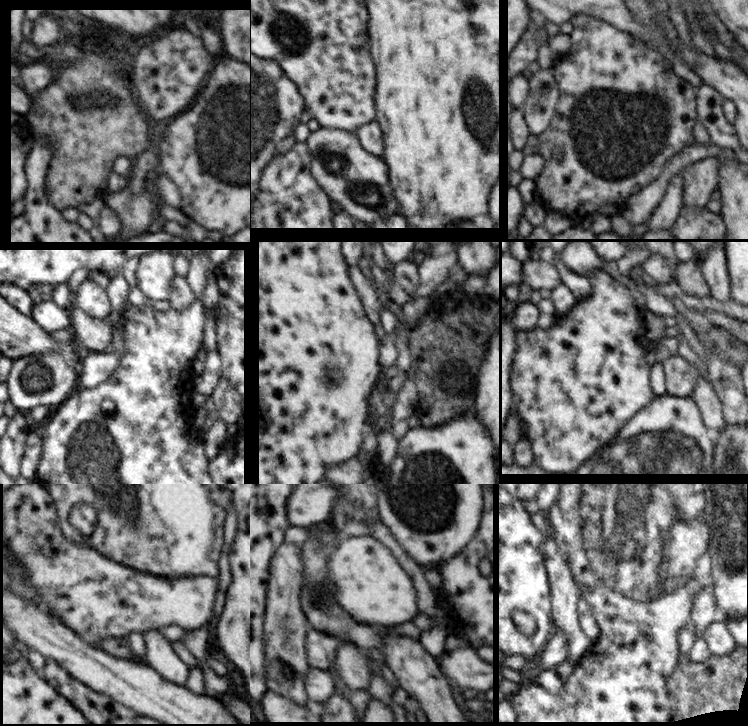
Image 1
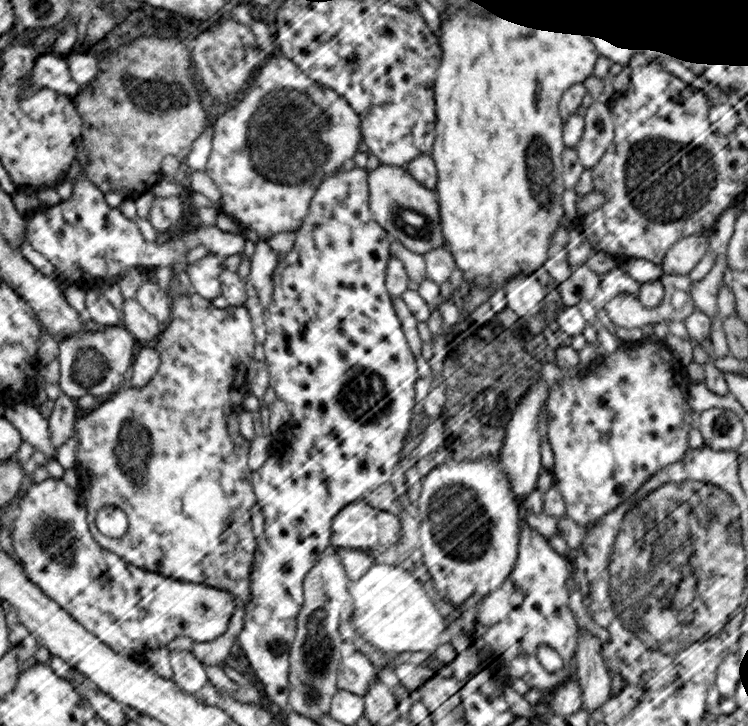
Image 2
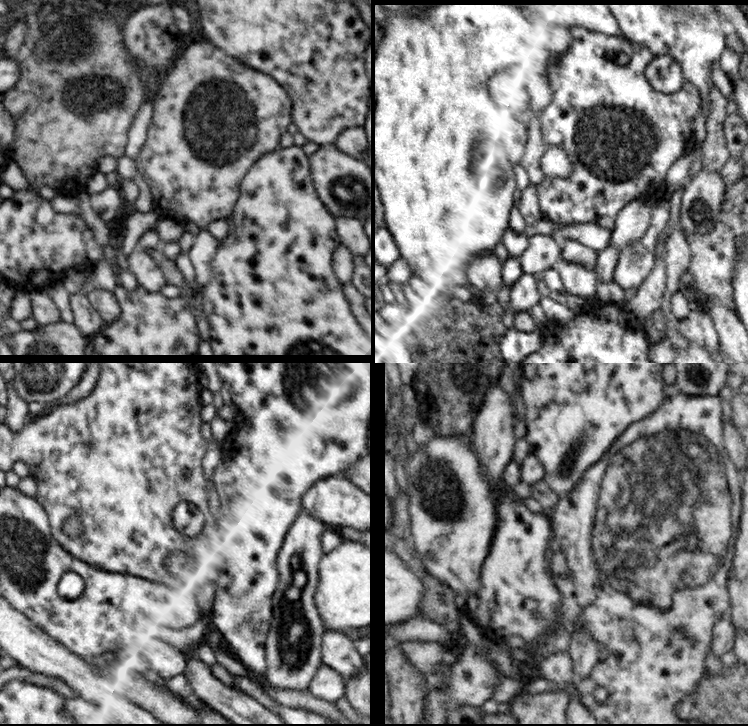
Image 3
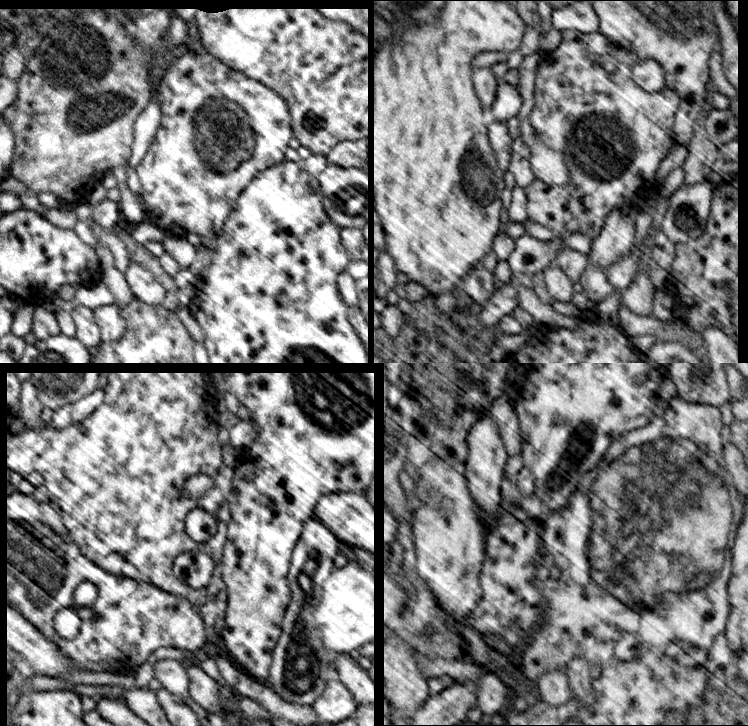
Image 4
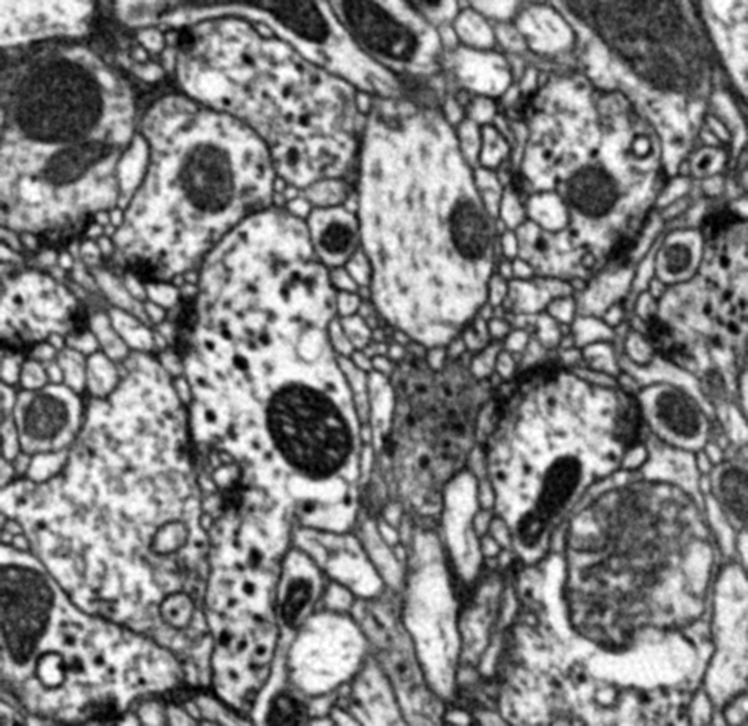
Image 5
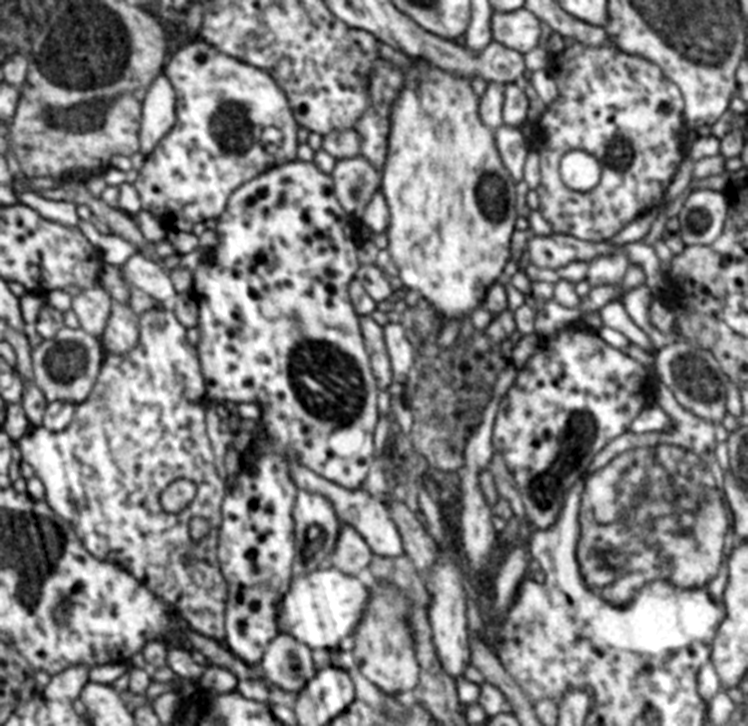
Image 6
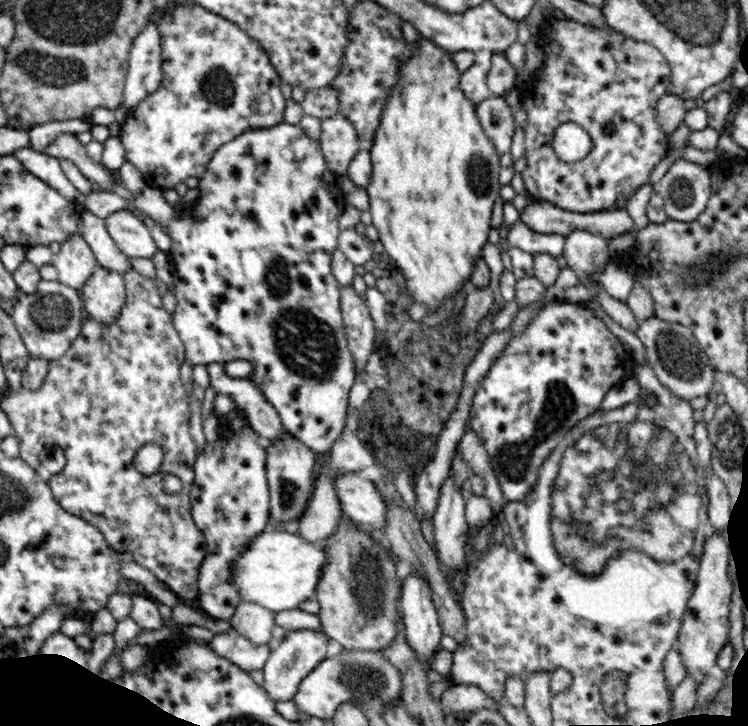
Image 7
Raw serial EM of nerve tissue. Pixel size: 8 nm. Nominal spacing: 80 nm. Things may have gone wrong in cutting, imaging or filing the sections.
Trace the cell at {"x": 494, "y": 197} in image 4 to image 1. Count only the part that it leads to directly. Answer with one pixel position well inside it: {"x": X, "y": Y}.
{"x": 438, "y": 16}

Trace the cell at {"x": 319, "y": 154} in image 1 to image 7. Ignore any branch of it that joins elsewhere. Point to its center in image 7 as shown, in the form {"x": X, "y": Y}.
{"x": 339, "y": 142}

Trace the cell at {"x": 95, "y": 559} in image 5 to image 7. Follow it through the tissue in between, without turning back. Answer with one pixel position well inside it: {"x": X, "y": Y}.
{"x": 119, "y": 386}

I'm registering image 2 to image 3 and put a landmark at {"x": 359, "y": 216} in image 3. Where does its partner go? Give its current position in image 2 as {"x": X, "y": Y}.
{"x": 419, "y": 242}

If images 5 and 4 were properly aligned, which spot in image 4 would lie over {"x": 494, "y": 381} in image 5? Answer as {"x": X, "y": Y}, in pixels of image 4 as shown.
{"x": 501, "y": 339}

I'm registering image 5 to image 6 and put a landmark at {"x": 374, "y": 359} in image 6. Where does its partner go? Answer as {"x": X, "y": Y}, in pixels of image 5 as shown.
{"x": 357, "y": 406}

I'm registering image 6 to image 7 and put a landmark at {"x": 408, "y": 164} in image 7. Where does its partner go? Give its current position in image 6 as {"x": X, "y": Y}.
{"x": 424, "y": 199}

